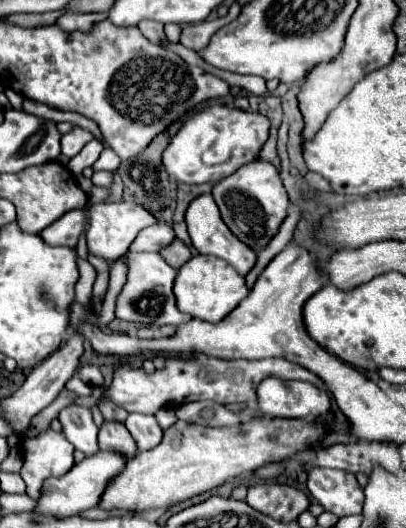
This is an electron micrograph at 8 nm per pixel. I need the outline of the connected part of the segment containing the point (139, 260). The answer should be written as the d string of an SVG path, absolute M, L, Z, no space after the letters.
M125 252L123 256L119 256L119 260L125 262L127 266L127 282L121 290L121 294L117 296L117 304L115 304L115 318L119 320L127 320L127 322L139 322L139 324L187 324L191 318L183 312L179 312L177 304L175 304L175 296L173 296L173 282L175 282L175 274L177 270L171 268L161 254L153 254L153 252Z

